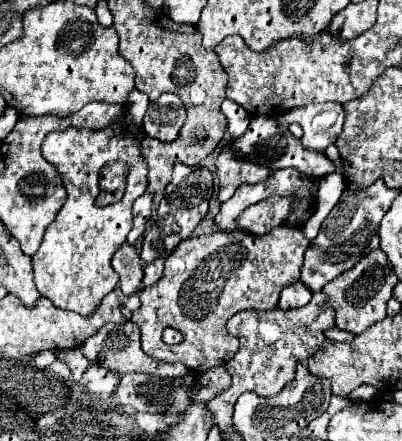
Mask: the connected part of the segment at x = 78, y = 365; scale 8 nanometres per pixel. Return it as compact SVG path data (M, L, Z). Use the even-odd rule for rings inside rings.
M65 349L65 351L57 351L57 359L63 359L69 367L71 367L71 371L73 371L73 379L75 381L79 381L81 379L81 375L87 371L87 367L91 365L89 361L87 361L87 357L83 357L81 355L81 351L79 349Z

